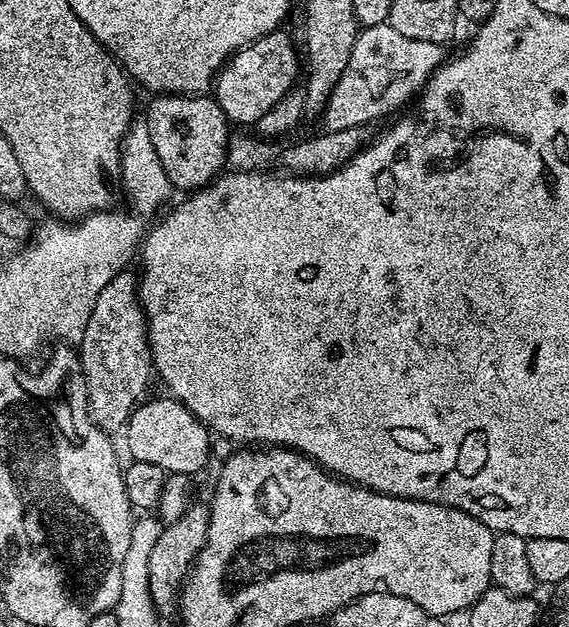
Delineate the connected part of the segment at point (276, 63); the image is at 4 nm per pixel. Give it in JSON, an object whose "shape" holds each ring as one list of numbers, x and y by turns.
{"shape":[[279,28,256,40,251,46,243,46,225,66,216,79,216,101,231,123,250,122,257,124,260,116,268,112,285,94,295,89,298,78,300,50]]}

